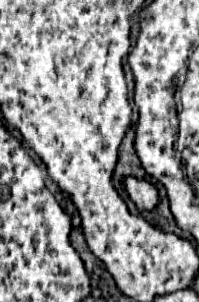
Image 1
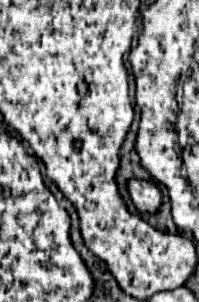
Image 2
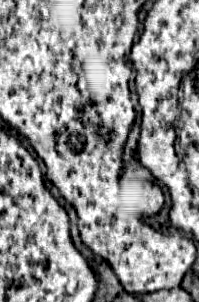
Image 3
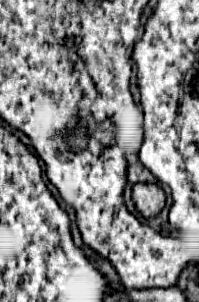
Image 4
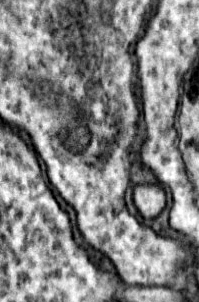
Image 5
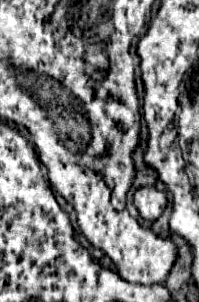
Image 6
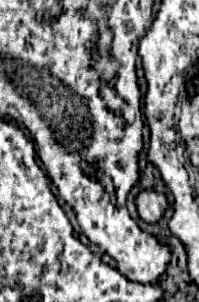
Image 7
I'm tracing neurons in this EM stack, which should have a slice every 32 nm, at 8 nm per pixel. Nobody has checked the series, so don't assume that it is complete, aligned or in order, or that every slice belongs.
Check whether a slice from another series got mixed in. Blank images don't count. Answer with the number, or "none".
none

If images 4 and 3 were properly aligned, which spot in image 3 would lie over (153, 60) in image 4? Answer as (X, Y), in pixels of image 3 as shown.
(153, 60)

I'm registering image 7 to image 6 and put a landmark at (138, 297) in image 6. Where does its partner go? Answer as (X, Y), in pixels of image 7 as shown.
(138, 297)

